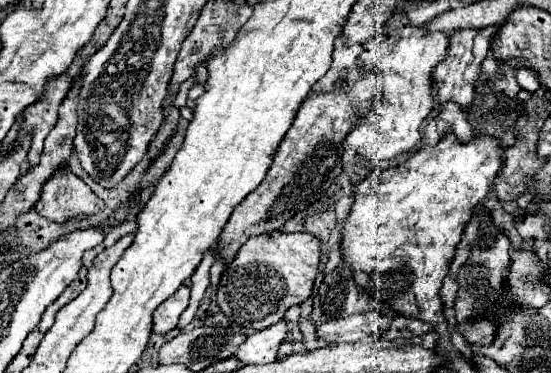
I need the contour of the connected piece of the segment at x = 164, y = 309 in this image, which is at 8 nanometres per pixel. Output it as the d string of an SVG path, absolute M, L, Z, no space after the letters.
M180 286L178 292L174 292L168 300L162 302L158 310L154 310L154 334L166 334L176 328L180 314L188 308L188 298L190 298L190 288Z

